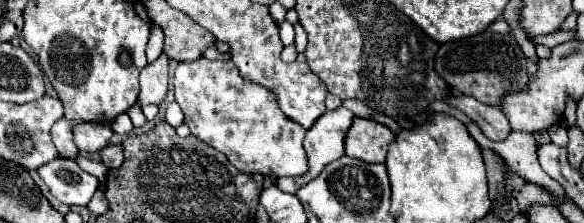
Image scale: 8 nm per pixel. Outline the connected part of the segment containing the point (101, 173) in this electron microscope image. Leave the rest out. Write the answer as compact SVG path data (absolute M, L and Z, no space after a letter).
M80 154L74 160L82 170L94 175L100 183L106 183L108 168L102 162L94 162L81 156Z

